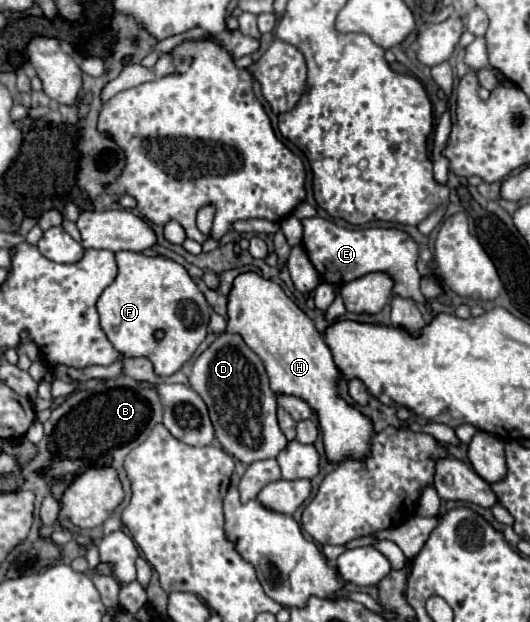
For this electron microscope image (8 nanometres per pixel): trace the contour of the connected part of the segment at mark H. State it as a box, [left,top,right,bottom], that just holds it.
[228,272,374,464]

